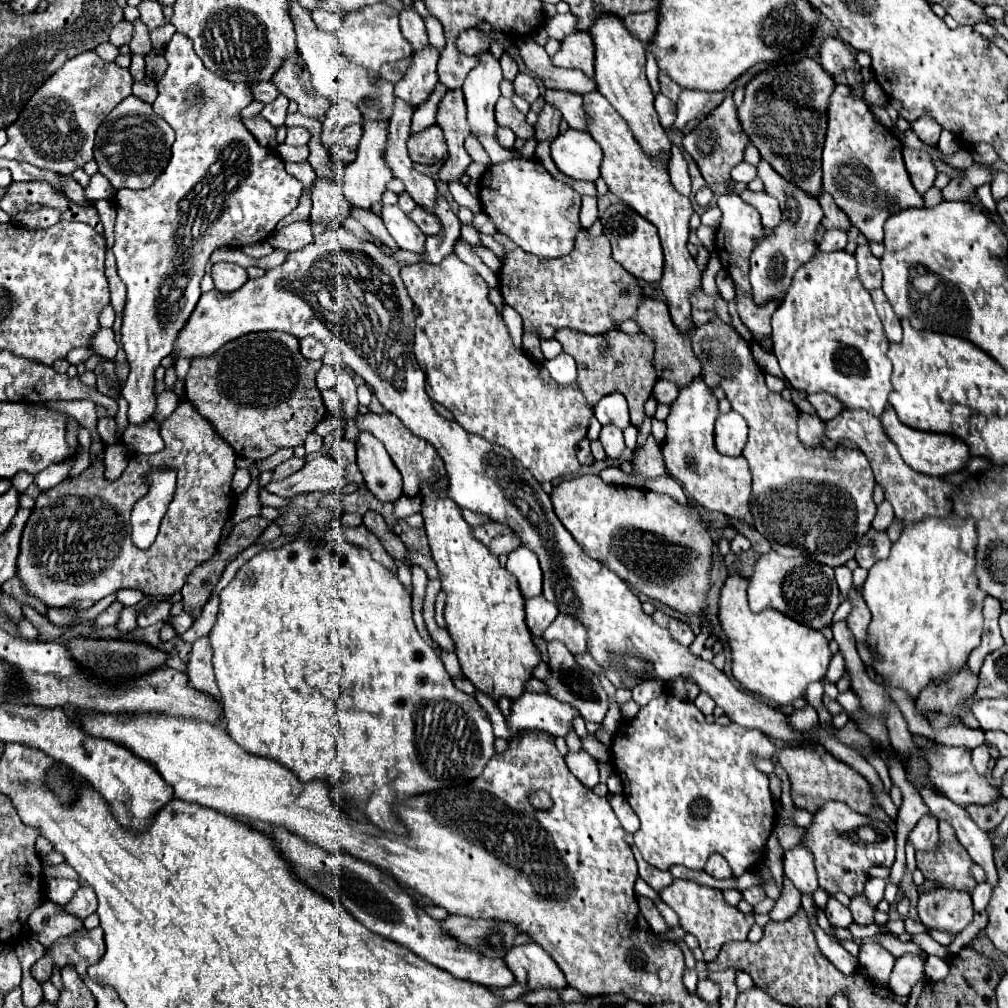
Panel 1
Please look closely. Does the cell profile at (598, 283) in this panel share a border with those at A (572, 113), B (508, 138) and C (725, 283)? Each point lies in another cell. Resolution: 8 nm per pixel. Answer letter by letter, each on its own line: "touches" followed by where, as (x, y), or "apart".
A: apart
B: apart
C: apart

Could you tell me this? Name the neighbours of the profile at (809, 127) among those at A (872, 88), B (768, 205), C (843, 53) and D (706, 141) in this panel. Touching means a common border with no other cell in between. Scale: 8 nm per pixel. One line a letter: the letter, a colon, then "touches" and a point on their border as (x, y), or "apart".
A: apart
B: apart
C: touches (824, 69)
D: touches (741, 126)

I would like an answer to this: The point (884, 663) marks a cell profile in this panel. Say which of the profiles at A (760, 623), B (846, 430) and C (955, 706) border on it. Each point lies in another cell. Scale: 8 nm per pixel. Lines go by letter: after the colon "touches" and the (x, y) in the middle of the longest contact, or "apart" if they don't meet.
A: apart
B: touches (927, 517)
C: touches (941, 682)

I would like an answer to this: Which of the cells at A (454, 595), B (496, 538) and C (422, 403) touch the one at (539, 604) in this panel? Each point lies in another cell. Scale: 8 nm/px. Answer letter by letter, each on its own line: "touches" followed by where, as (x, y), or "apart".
A: touches (525, 620)
B: apart
C: touches (551, 602)

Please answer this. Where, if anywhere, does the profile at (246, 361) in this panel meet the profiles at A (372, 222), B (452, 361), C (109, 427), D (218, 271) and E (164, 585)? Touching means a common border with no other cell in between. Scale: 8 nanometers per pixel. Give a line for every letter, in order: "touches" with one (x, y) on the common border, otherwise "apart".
A: apart
B: apart
C: apart
D: apart
E: touches (212, 426)

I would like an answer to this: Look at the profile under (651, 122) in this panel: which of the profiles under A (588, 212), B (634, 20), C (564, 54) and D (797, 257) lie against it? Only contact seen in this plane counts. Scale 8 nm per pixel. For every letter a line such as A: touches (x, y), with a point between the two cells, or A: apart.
A: apart
B: touches (631, 34)
C: touches (594, 53)
D: apart

